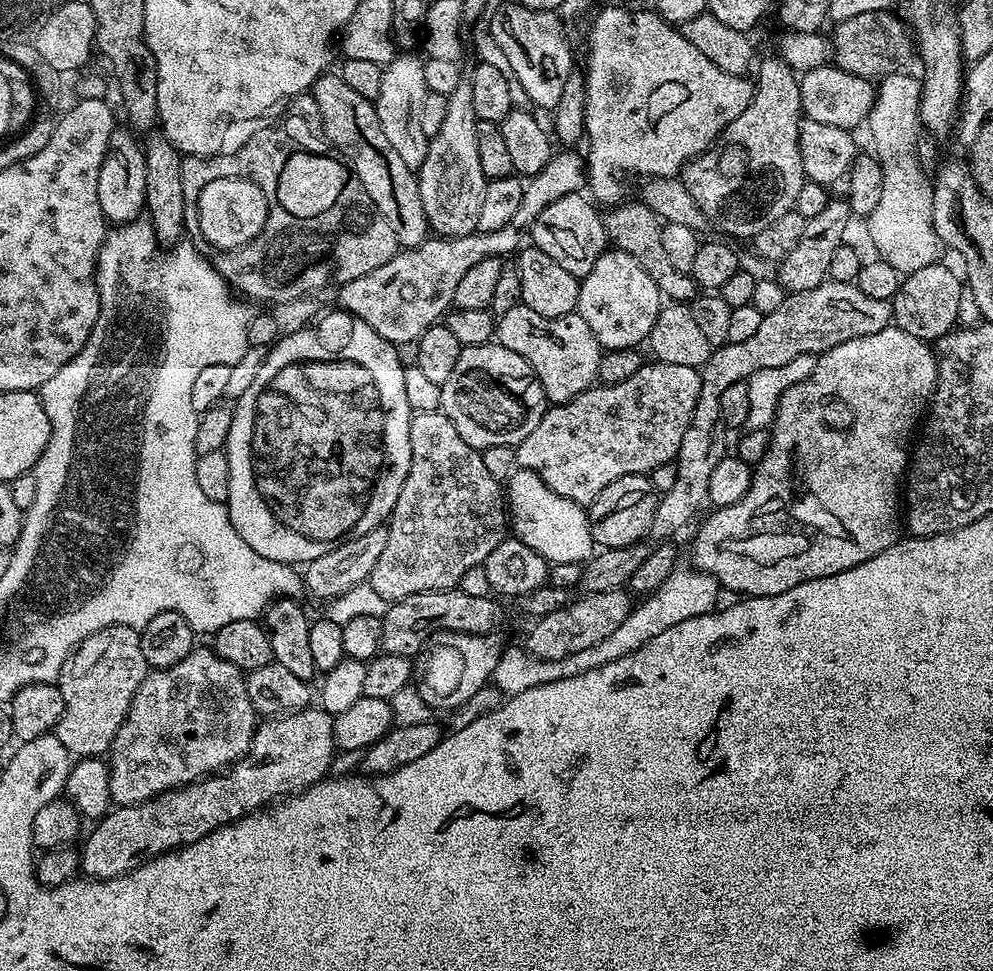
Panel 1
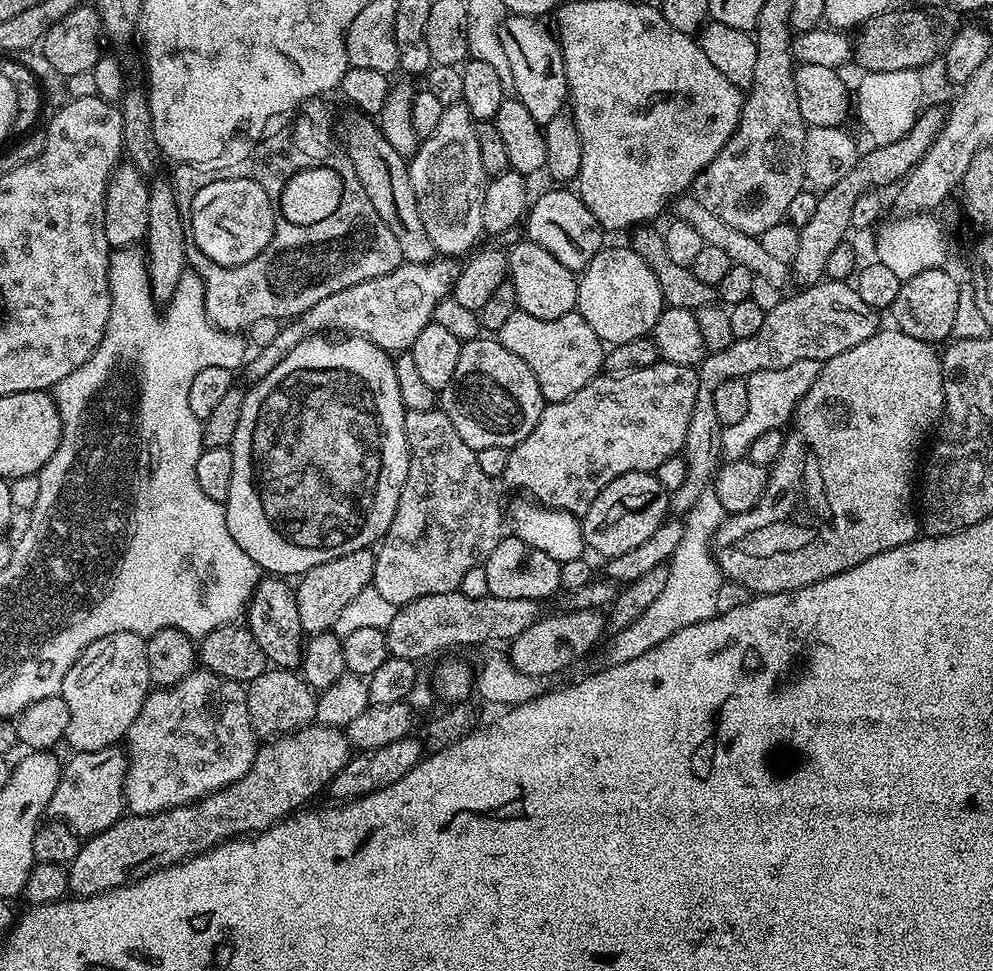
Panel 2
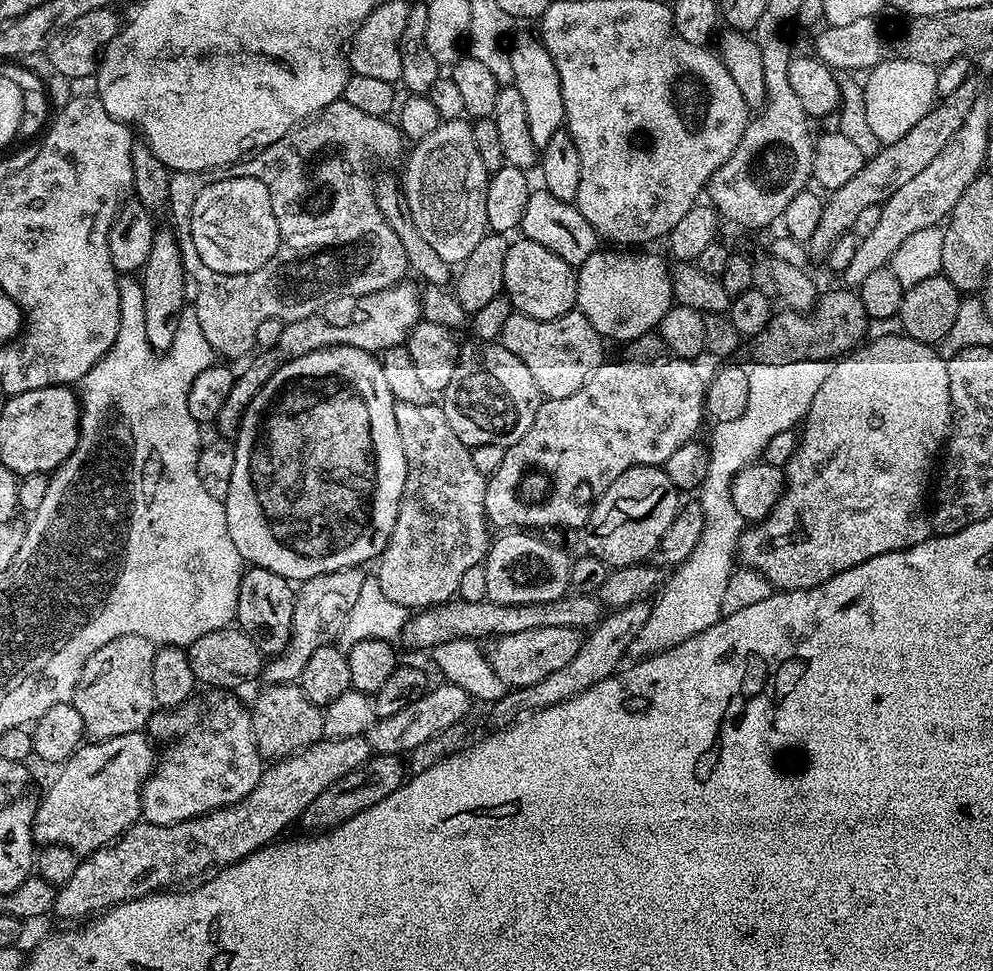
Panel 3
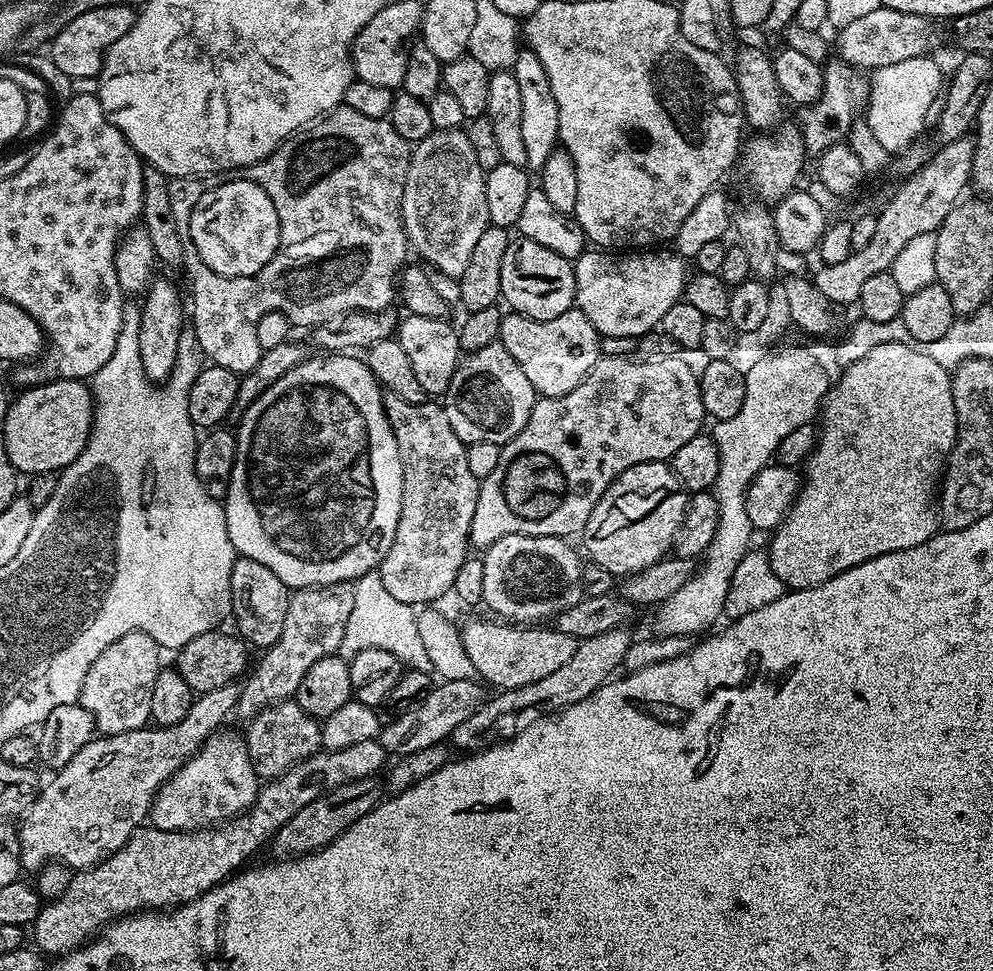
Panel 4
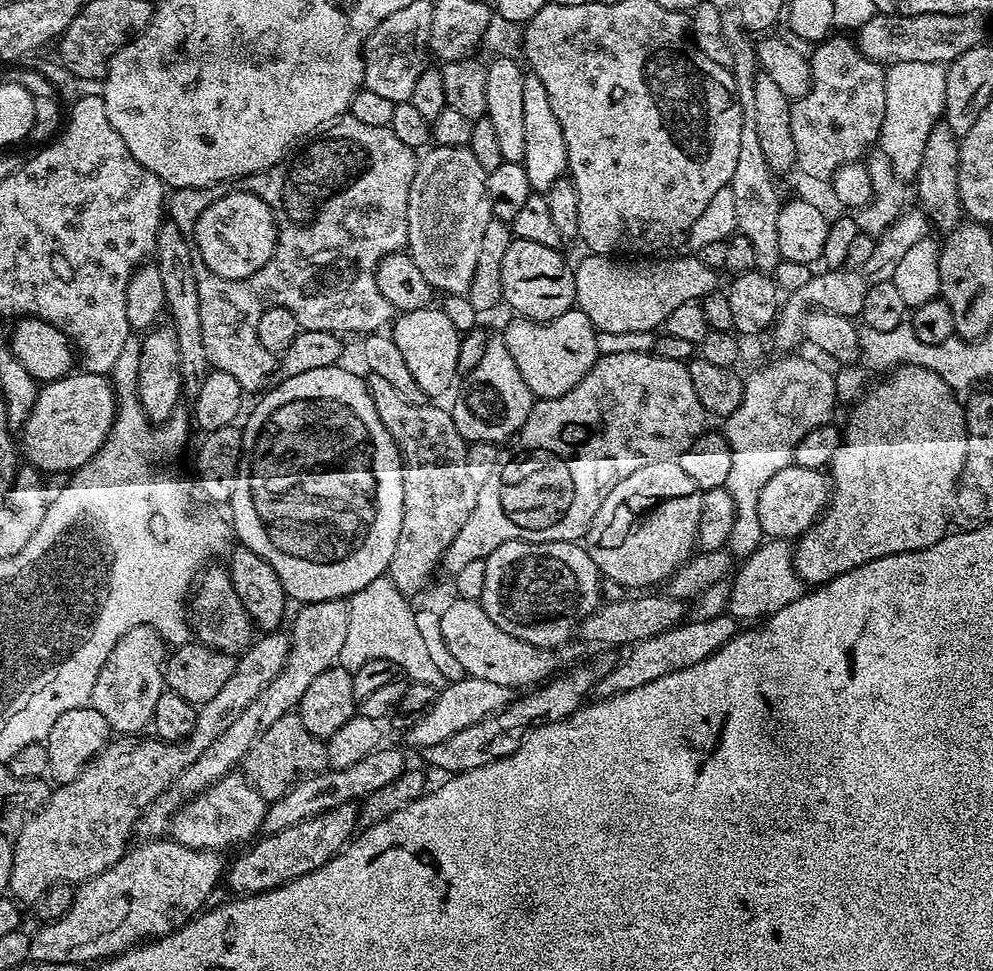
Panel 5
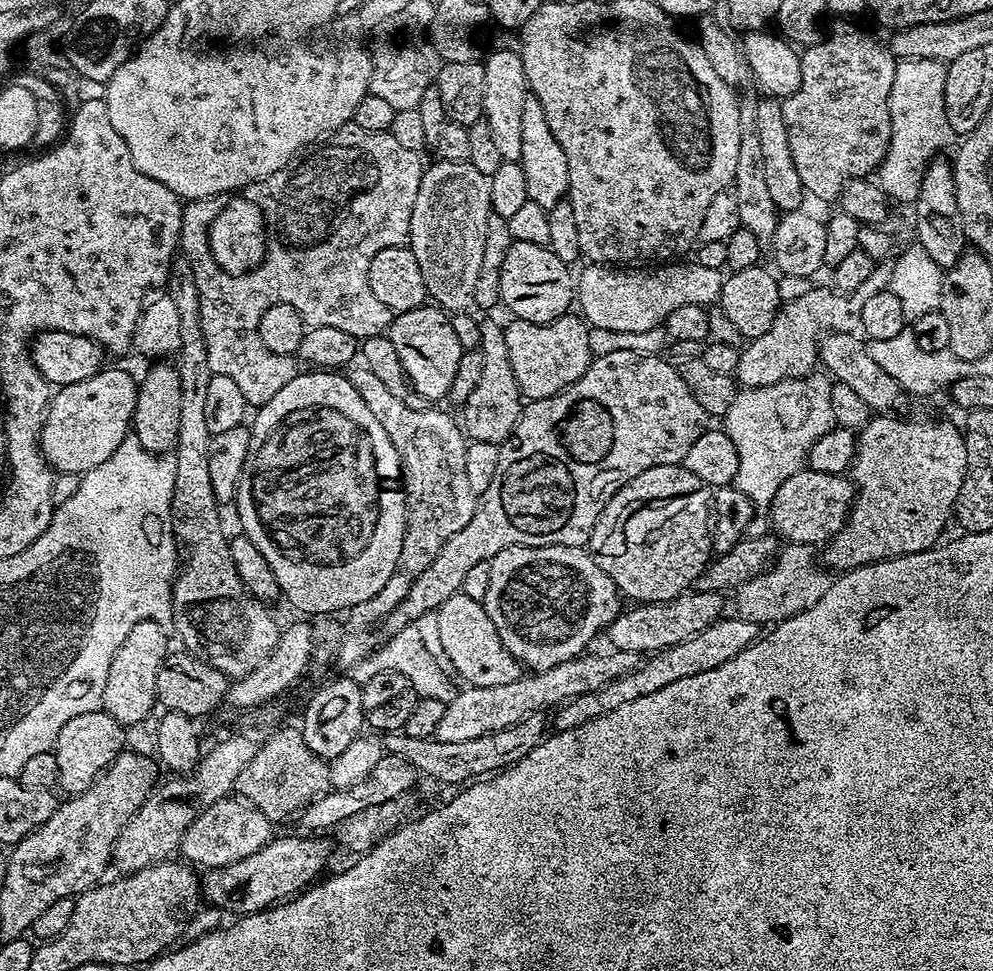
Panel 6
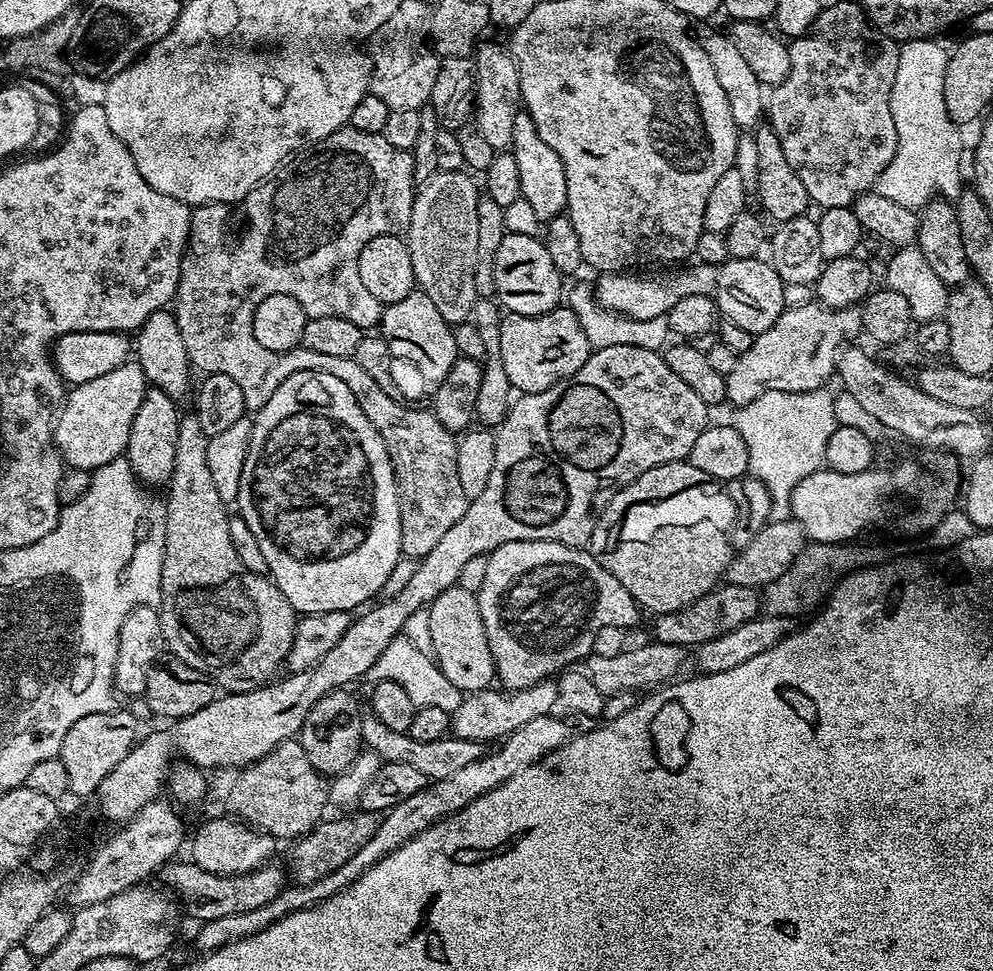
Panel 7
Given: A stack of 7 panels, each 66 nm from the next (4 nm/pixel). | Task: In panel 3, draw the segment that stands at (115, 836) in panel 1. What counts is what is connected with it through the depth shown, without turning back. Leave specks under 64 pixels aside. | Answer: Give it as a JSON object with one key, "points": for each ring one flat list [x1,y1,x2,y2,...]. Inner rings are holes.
{"points":[[364,736,345,740,325,738,292,756,269,763,258,786,236,804,215,808,205,816,170,826,133,824,113,844,87,853,77,863,70,882,57,891,55,915,72,920,68,922,84,922,116,904,173,886,184,886,195,876,203,877,213,870,237,864,252,852,283,837,287,833,284,831,299,821,306,806,310,806,326,786,338,782,338,778,350,770,362,767,372,755,373,750]]}

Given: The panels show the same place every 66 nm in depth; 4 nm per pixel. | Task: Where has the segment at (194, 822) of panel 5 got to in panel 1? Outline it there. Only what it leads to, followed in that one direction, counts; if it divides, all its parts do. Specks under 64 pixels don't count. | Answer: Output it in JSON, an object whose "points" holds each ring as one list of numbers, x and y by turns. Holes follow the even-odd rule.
{"points":[[197,646,182,662,149,671,134,694,128,716,114,738,106,760,112,804,140,804,159,792,169,792,171,788,193,784,205,776,219,773,247,754,257,723,258,713,250,702,245,673,226,662,226,658,217,656,211,647]]}

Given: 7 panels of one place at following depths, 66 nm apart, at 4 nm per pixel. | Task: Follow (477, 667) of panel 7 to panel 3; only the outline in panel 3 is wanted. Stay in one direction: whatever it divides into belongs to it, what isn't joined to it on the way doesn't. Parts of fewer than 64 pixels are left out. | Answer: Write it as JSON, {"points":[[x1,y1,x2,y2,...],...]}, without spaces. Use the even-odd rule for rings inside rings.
{"points":[[542,626,538,630,522,630,522,634,506,634,497,636,491,641,492,649,486,655,490,666,494,666,494,674,502,678,506,686,525,688,531,684,542,682,546,674,554,674,554,670,563,670,578,654,582,632,570,626]]}

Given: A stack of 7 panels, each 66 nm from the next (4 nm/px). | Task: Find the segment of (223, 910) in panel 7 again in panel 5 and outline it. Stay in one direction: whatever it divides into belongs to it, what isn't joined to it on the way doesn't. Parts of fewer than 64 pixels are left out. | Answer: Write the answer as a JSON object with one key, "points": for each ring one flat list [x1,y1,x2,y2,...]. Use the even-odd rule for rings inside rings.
{"points":[[351,803,306,818,281,832,261,835,255,843,241,851,245,852,233,864,231,861,227,865,226,884,228,880,228,888,232,891,229,893,237,897,256,896,260,892,269,892,271,888,281,888,300,876,326,866,326,862,339,856,348,847,357,831,356,824,358,808]]}

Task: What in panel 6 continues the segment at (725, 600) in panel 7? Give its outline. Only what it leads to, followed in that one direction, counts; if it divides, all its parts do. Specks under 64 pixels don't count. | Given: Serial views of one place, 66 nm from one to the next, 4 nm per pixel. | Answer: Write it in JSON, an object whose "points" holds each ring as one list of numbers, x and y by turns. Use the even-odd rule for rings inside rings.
{"points":[[689,590,678,598,670,598,666,602,654,602,653,604,633,603,632,608,625,607,608,624,606,636,617,652,634,652,637,654,651,654,660,652,663,648,676,646,678,642,684,642,686,638,692,638,706,626,710,626,715,620,725,615,725,598,719,592,698,592]]}

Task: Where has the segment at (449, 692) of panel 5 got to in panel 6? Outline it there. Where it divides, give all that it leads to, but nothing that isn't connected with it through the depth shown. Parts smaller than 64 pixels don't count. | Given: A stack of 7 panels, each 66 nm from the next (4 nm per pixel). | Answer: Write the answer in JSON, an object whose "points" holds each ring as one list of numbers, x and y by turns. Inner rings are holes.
{"points":[[613,651,612,656,599,656,598,653,591,652,575,656,566,662,558,662,558,666,550,666,541,672,522,674,514,682,506,682,506,686,461,687,461,692,459,689,445,703,442,720,438,722,434,733,435,739,442,742,466,742,469,738,480,738,509,728,532,712,552,710,574,696,596,692,603,684,615,676,631,672,638,664,638,656,634,652]]}

